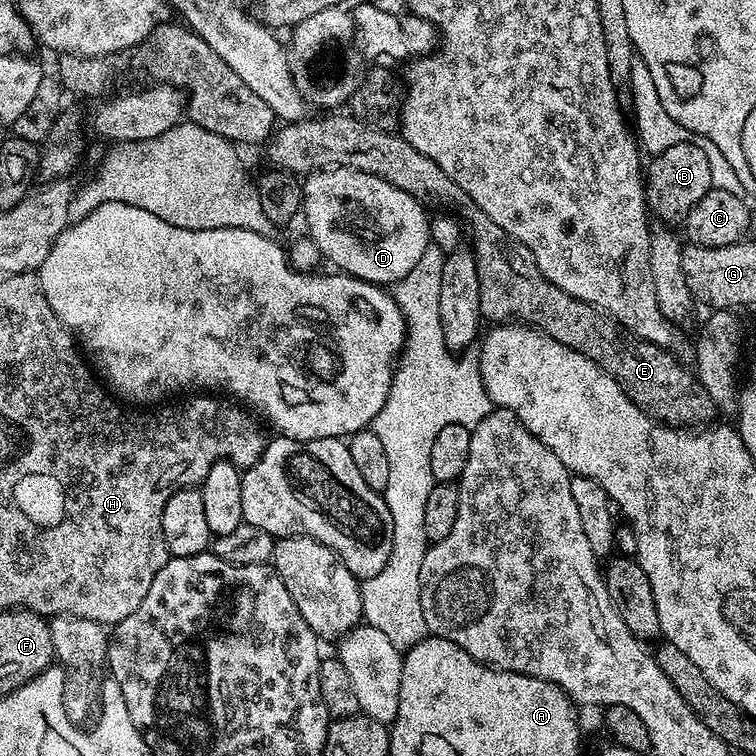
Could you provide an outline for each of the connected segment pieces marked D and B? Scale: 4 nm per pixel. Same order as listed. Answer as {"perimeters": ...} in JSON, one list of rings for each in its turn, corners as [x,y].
{"perimeters":[[[[329,166],[307,173],[302,191],[302,221],[308,227],[307,235],[317,244],[321,257],[341,273],[391,286],[414,270],[428,248],[430,216],[424,213],[425,205],[374,174]]],[[[678,142],[678,146],[670,146],[670,150],[662,150],[662,154],[651,157],[646,164],[646,199],[651,215],[661,220],[664,226],[683,225],[684,219],[702,202],[702,198],[712,188],[710,162],[698,146]]]]}

